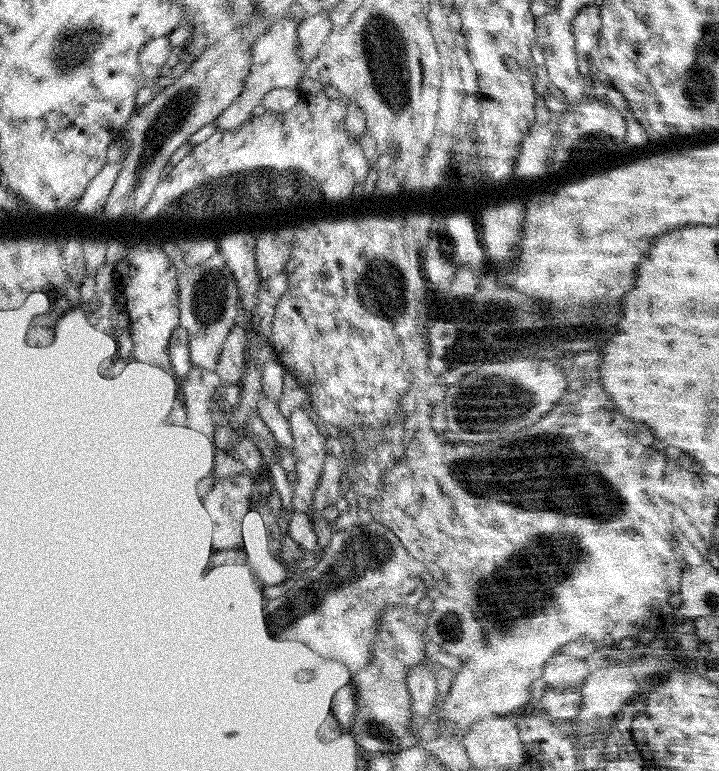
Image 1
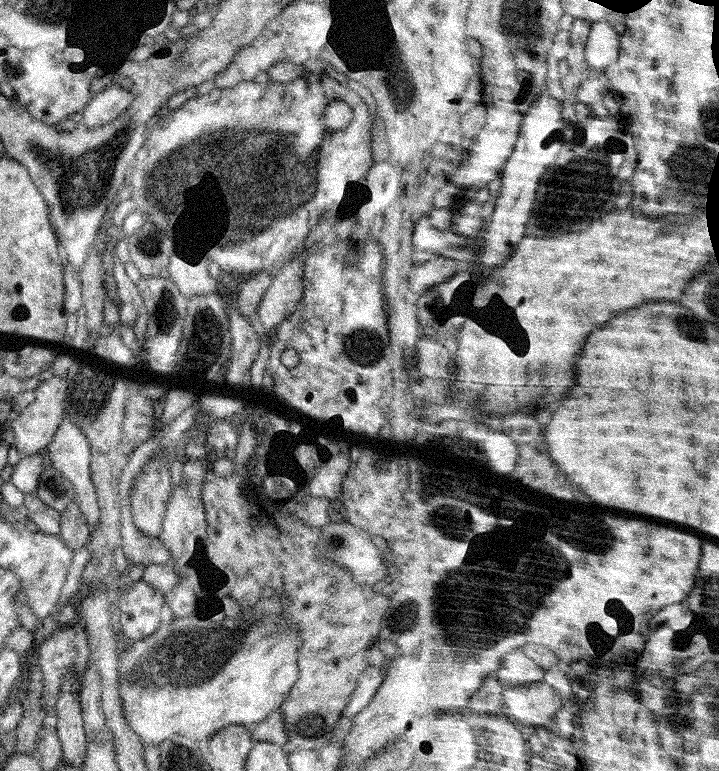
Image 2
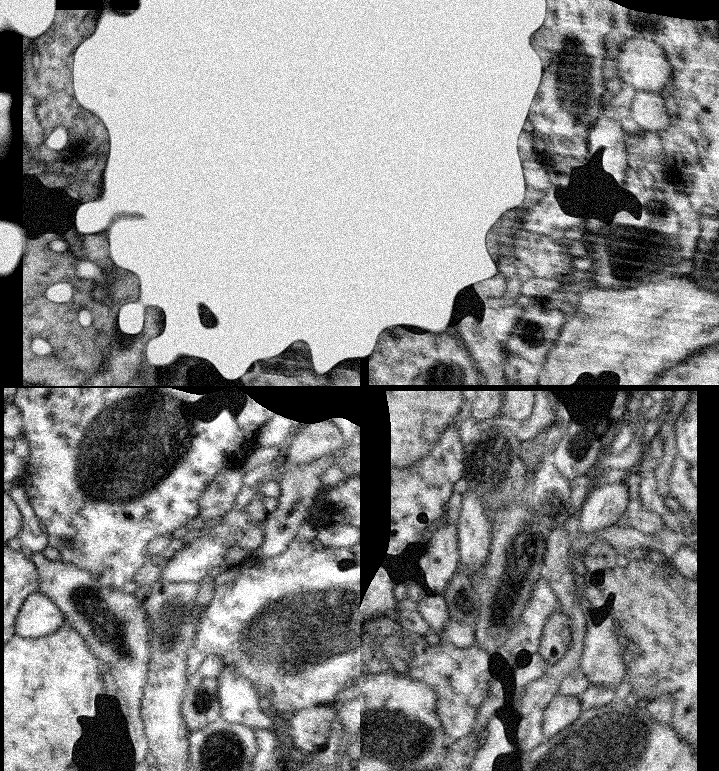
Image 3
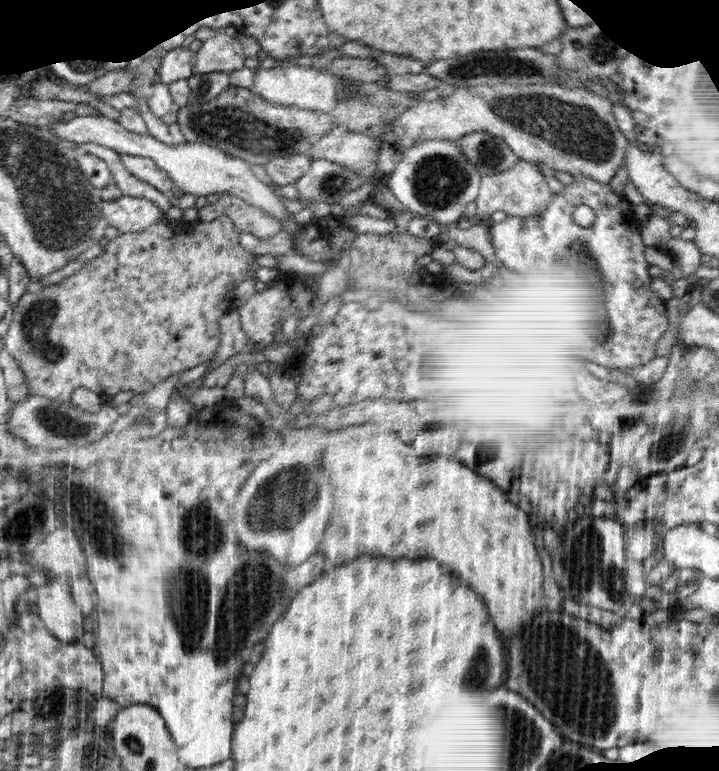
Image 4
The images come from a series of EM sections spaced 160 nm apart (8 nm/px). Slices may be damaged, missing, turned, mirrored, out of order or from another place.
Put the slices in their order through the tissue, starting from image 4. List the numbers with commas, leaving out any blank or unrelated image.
4, 3, 2, 1

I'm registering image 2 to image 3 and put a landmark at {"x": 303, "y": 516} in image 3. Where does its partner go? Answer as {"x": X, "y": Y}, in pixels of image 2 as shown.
{"x": 251, "y": 47}

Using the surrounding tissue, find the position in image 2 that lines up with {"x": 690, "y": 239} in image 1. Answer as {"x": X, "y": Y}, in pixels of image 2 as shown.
{"x": 661, "y": 313}

